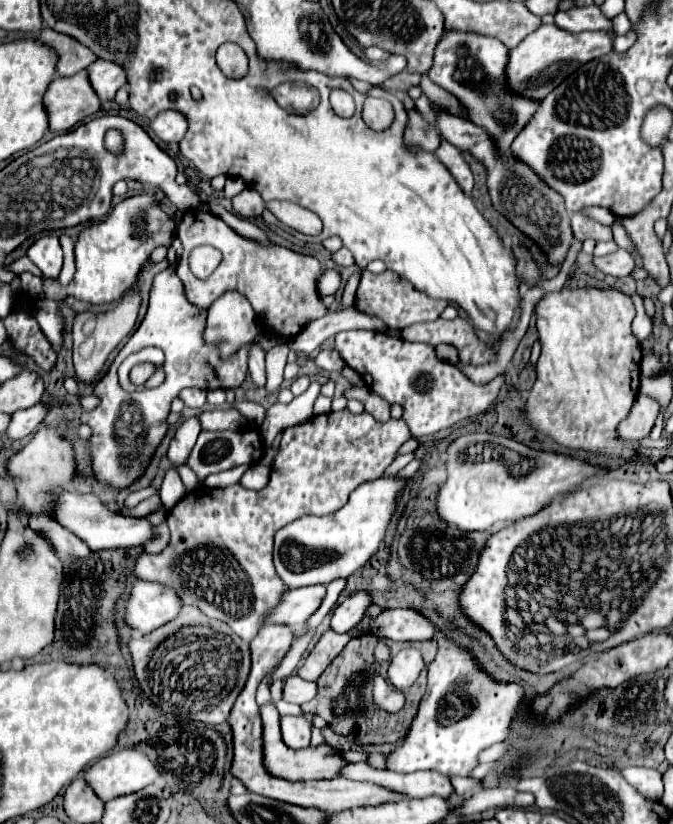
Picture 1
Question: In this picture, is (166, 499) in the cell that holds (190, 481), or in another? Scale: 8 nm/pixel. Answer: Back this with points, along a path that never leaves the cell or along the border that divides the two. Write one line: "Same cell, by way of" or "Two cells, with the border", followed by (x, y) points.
Two cells, with the border (176, 467), (181, 477), (181, 480), (183, 481), (183, 484), (186, 487), (186, 492)

